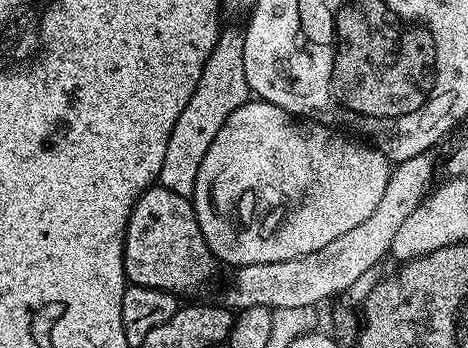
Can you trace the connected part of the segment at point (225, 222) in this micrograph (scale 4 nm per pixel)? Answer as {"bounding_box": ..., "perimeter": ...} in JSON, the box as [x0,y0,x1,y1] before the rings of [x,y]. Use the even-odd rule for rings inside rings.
{"bounding_box":[193,98,392,268],"perimeter":[[[248,98],[225,118],[225,126],[217,130],[217,138],[213,138],[213,146],[209,146],[201,170],[197,170],[193,197],[195,217],[218,261],[244,268],[257,262],[301,258],[321,250],[321,246],[333,242],[340,234],[349,234],[353,226],[373,214],[381,194],[385,194],[385,186],[389,186],[392,161],[378,147],[335,131],[339,130],[318,119],[296,118],[281,110],[281,106],[258,98]]]}

